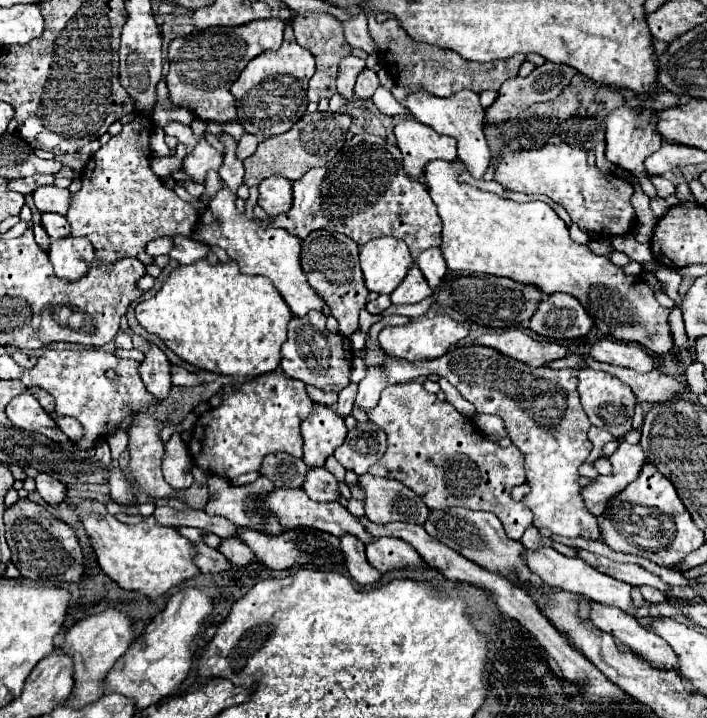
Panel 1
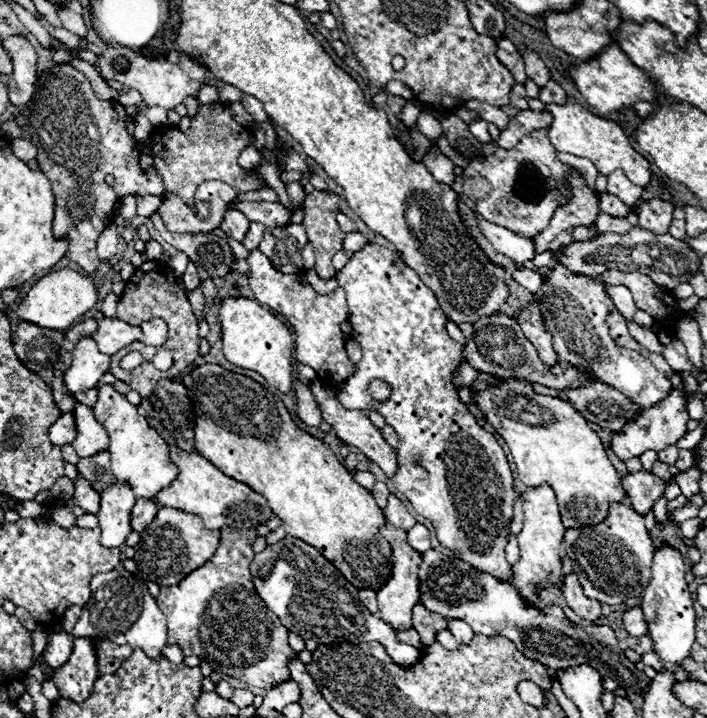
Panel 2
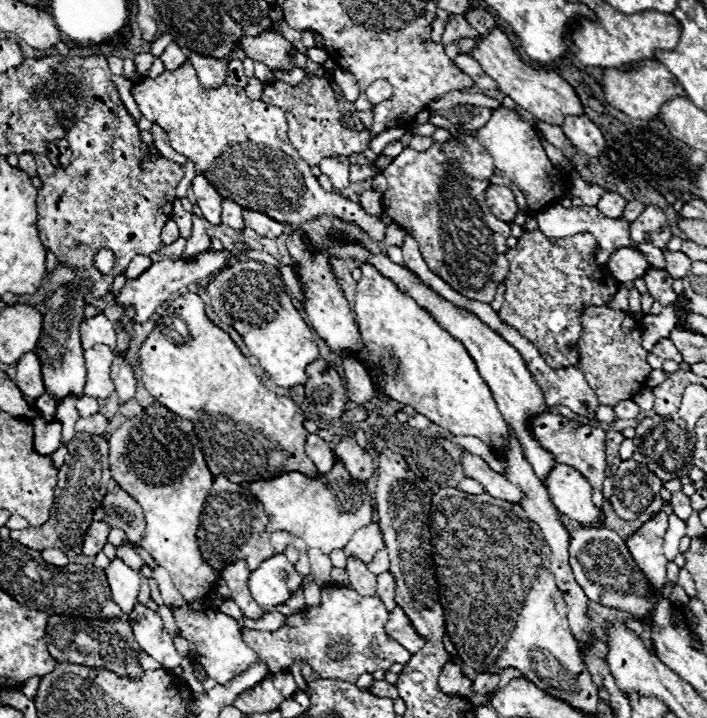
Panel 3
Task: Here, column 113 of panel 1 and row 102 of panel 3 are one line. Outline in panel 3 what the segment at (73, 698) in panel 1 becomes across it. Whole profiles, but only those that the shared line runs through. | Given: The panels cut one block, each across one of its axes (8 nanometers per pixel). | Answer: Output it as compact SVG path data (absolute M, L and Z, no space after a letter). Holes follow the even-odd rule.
M646 60L638 72L622 72L608 68L604 70L600 84L604 90L604 100L622 114L626 114L630 120L654 120L658 118L662 104L672 98L684 96L684 88L680 88L680 82L656 60Z

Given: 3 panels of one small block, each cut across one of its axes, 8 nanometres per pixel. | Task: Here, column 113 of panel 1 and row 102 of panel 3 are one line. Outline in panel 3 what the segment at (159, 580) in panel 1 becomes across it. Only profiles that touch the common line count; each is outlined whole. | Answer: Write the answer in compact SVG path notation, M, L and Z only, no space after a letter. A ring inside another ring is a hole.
M494 28L488 36L480 36L478 48L468 54L482 66L482 70L490 78L494 78L494 82L506 96L510 96L520 108L524 108L532 116L536 116L548 124L560 126L564 122L564 116L582 116L584 114L584 108L582 108L574 88L568 82L564 82L556 72L546 72L546 70L538 72L532 66L524 64L520 60L520 56L516 54L508 36L504 32L500 32L498 28Z

